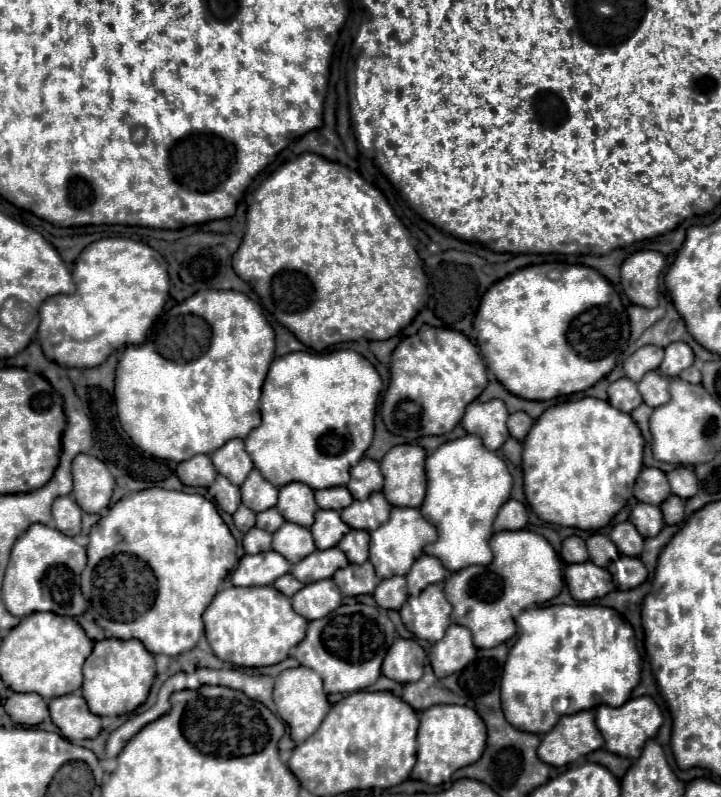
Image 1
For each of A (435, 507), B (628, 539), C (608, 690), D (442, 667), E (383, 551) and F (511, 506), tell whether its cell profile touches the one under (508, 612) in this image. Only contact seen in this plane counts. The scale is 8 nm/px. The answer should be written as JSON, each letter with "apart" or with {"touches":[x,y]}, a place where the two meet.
{"A":{"touches":[479,564]},"B":"apart","C":{"touches":[519,617]},"D":{"touches":[469,631]},"E":"apart","F":{"touches":[511,529]}}

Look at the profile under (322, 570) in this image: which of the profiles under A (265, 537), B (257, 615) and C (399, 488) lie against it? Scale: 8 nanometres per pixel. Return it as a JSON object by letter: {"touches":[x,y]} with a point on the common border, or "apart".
{"A":"apart","B":"apart","C":"apart"}

